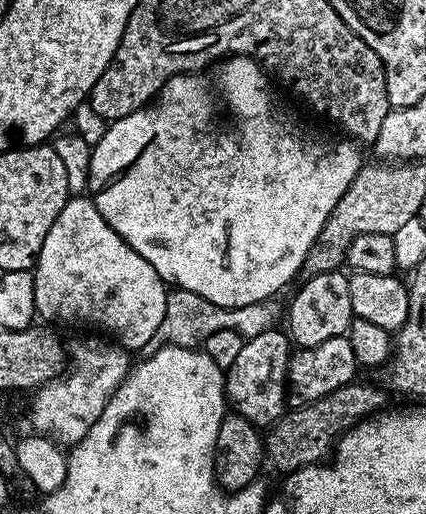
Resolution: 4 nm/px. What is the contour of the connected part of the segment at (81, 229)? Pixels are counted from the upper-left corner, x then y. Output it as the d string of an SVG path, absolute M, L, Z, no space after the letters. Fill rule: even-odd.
M88 197L69 198L68 204L62 209L62 213L58 213L58 221L54 221L54 225L50 225L50 233L46 233L46 241L42 241L40 255L36 258L33 281L36 315L40 319L41 317L44 318L41 320L47 321L52 325L57 325L56 323L73 323L76 327L93 327L96 330L93 332L103 333L105 336L111 337L119 346L125 349L133 349L132 347L147 348L148 343L158 329L158 325L162 325L162 313L166 313L166 297L168 296L169 288L164 280L158 277L156 270L121 235L114 233L114 229L102 217L102 213L98 213L98 209L93 205L91 198Z

